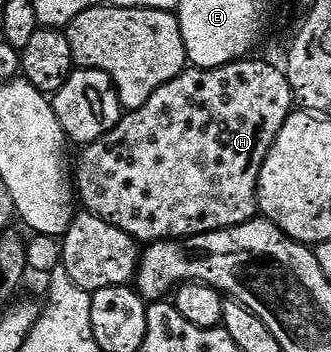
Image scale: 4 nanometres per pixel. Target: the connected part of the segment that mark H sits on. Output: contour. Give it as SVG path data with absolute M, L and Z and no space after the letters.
M244 58L233 64L226 64L220 68L197 68L188 66L173 82L165 82L145 106L127 112L118 126L109 130L92 144L86 145L79 156L79 164L73 168L73 187L77 193L77 200L86 211L99 216L105 222L117 226L117 230L125 230L137 242L154 242L157 240L182 240L185 236L200 236L206 232L219 232L223 228L232 228L256 219L259 212L259 175L263 169L265 158L274 146L277 134L281 134L281 126L285 126L288 116L293 111L293 97L291 87L287 81L287 73L282 67L274 68L263 60Z

